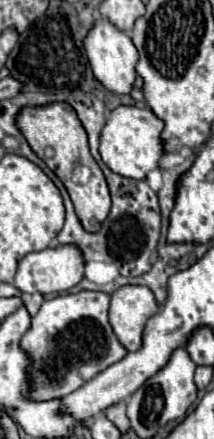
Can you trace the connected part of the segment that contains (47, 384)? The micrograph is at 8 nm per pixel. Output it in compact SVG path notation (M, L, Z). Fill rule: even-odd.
M88 290L44 300L40 312L32 318L30 330L22 338L22 348L32 358L28 372L34 400L64 398L126 356L126 348L116 340L108 322L108 306L108 294Z

